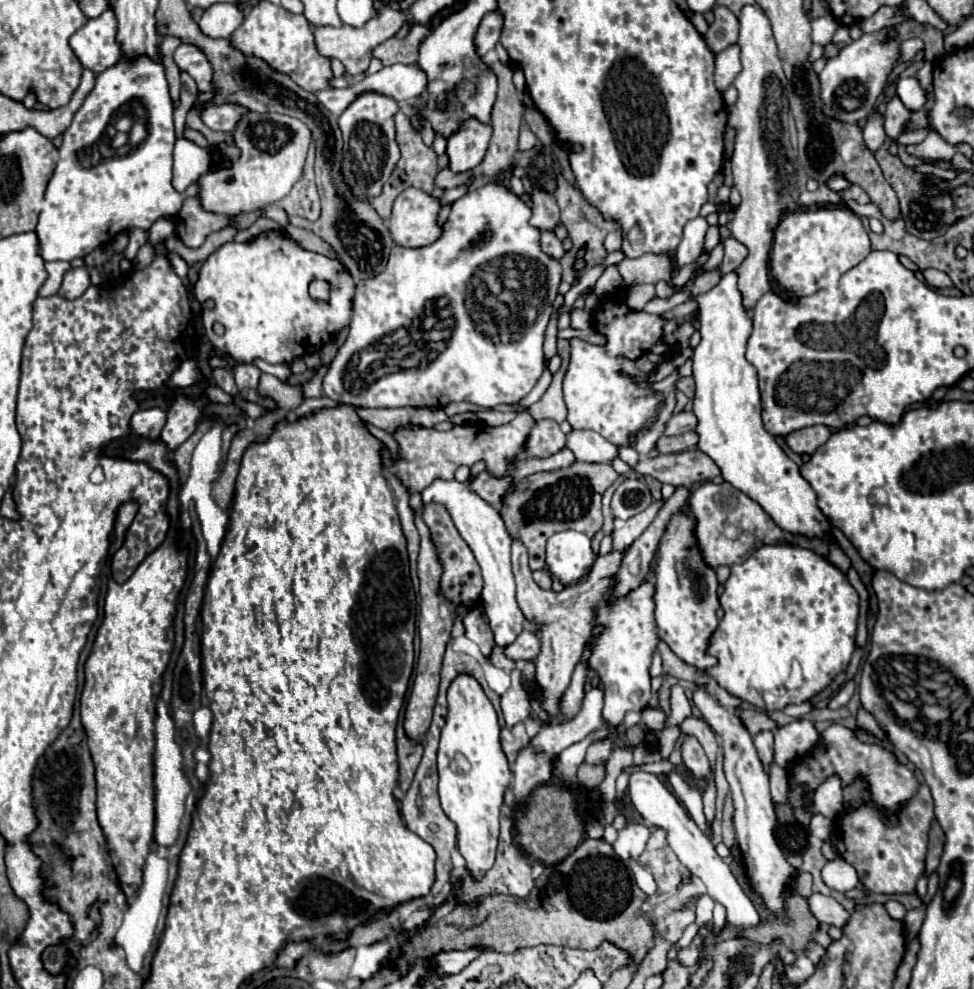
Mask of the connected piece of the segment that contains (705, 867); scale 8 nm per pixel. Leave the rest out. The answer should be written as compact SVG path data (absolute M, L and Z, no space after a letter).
M633 772L629 776L629 798L631 798L635 810L643 816L643 820L647 824L665 830L667 842L669 842L671 850L675 852L675 856L679 858L679 862L693 876L697 876L697 878L701 878L705 882L707 892L715 902L721 902L725 906L725 910L727 910L727 926L729 928L739 928L739 930L755 928L757 922L759 922L759 914L757 914L753 902L741 890L741 886L735 880L729 864L725 864L723 858L719 858L719 854L715 852L715 846L711 844L711 840L689 818L689 814L687 814L685 806L681 804L681 800L655 774L647 774L647 772Z

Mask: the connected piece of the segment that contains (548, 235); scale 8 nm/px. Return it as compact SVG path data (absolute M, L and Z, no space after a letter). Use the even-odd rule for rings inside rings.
M541 232L540 242L541 250L543 250L545 254L549 254L551 258L559 261L563 257L565 250L553 232Z

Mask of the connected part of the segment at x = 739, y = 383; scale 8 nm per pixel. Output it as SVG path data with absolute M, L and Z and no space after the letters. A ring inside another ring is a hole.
M735 272L725 274L725 276L721 278L721 282L719 282L713 290L709 290L709 292L705 292L705 294L699 294L699 296L695 296L693 300L699 304L699 310L701 310L701 330L699 330L699 332L701 332L701 342L699 342L699 346L695 348L695 354L693 354L693 378L695 378L695 384L697 384L695 396L693 396L693 414L697 416L695 432L697 432L697 436L699 436L697 448L699 448L703 454L707 454L707 456L719 466L721 476L725 478L725 482L729 482L731 486L735 486L737 490L741 490L743 494L747 494L749 498L753 498L753 500L773 518L773 522L777 522L777 526L781 526L783 530L787 530L787 532L791 532L791 534L805 534L805 536L827 538L829 522L827 522L827 518L823 516L823 512L821 512L819 506L817 506L817 498L815 498L813 488L811 488L809 482L801 476L799 466L783 452L783 448L781 448L781 446L773 440L773 436L763 428L763 422L761 422L761 400L759 400L759 388L757 388L757 372L753 370L753 366L751 366L751 364L747 362L747 358L745 358L747 340L749 340L749 334L751 334L751 318L749 318L749 314L745 312L745 308L743 308L743 304L741 304L741 294L739 294L739 290L737 290L737 274L735 274Z

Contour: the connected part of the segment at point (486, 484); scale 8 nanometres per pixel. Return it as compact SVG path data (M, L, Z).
M487 470L481 472L479 476L475 476L469 484L469 488L481 496L485 502L489 504L499 504L501 502L501 496L505 494L505 490L509 488L509 484L513 482L513 476L511 474L505 474L505 476L493 476L489 474Z

